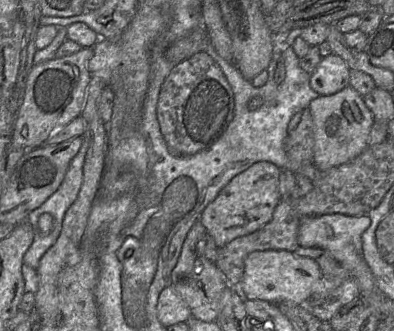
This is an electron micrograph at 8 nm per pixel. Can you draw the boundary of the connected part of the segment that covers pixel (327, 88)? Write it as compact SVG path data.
M338 55L323 57L310 77L310 87L319 95L333 95L349 85L350 68Z

